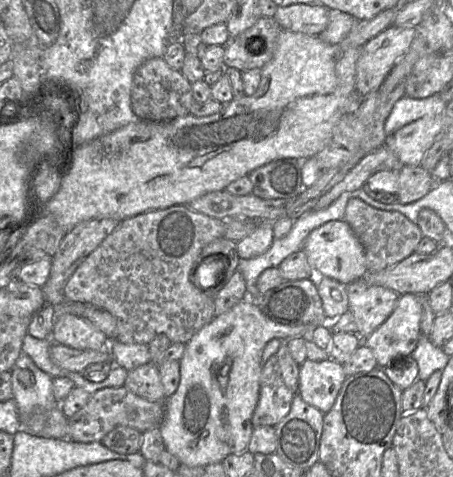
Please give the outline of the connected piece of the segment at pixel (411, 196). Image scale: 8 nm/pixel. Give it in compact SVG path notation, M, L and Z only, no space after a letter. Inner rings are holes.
M402 166L398 171L397 203L409 204L423 198L434 187L433 175L422 166Z

